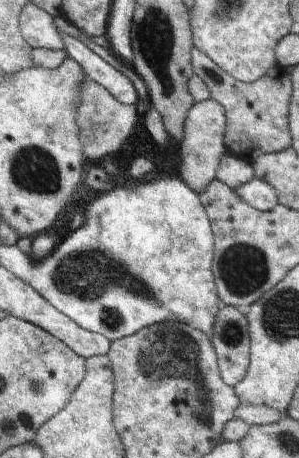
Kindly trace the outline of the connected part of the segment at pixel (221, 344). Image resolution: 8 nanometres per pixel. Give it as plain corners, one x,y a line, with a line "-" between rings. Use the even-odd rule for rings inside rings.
223,305
215,319
210,338
217,355
222,381
234,387
246,377
251,339
247,317
237,308

